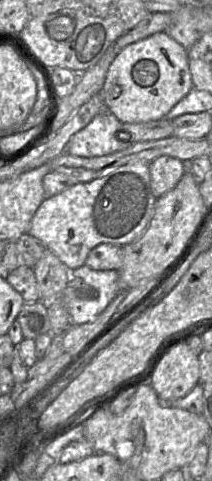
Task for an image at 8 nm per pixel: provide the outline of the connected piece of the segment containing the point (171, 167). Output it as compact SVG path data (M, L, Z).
M163 155L149 163L151 191L156 198L173 189L185 172L185 163Z

